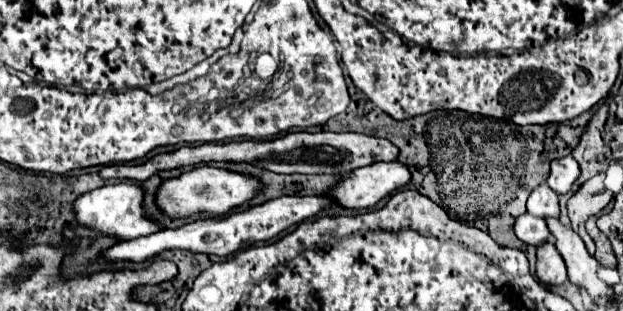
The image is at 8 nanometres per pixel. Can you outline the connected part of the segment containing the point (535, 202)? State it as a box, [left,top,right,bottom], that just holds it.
[528,184,560,218]

